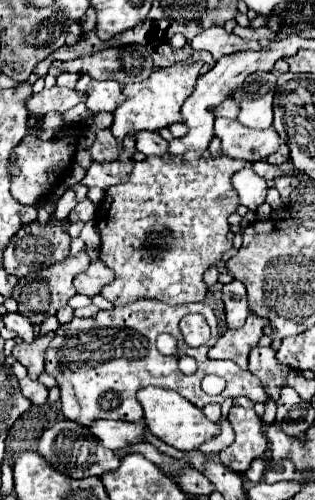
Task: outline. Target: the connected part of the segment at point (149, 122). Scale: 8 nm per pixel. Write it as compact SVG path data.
M175 62L173 66L167 68L157 68L151 72L151 76L143 82L137 84L127 84L123 86L123 94L125 94L125 102L117 106L115 114L115 122L111 126L113 136L117 138L117 146L123 146L123 138L125 134L135 134L137 130L161 130L171 126L173 122L181 122L181 106L183 102L193 94L195 90L195 82L199 76L203 62Z

